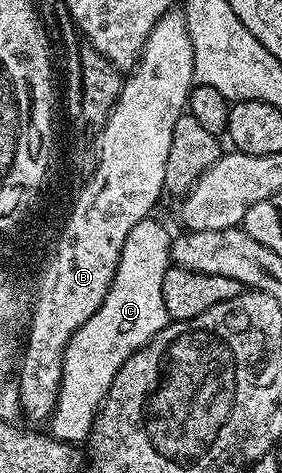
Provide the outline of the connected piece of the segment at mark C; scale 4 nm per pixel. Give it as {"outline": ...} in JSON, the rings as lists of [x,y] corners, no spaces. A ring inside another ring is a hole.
{"outline":[[[147,218],[139,222],[127,234],[127,242],[123,242],[123,250],[119,258],[119,266],[115,270],[115,278],[107,298],[103,298],[103,306],[69,340],[69,345],[65,348],[63,358],[63,370],[61,371],[61,389],[57,395],[57,405],[53,408],[53,414],[48,421],[48,431],[56,439],[66,442],[85,442],[89,439],[90,432],[93,431],[93,419],[97,416],[97,409],[105,401],[105,396],[109,393],[111,382],[115,374],[127,362],[127,358],[140,350],[143,345],[155,338],[159,330],[163,330],[171,322],[167,314],[167,306],[163,306],[163,274],[171,267],[171,257],[169,255],[169,245],[171,235],[154,218]]]}

